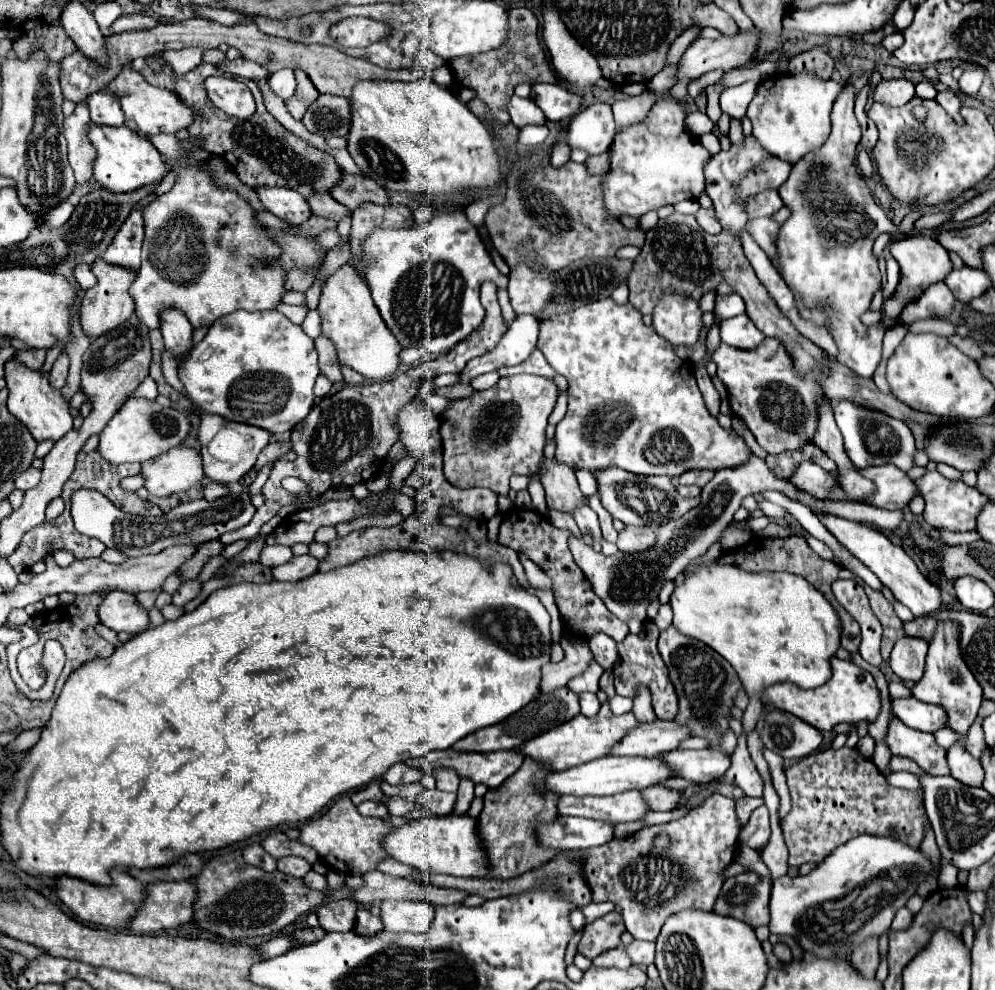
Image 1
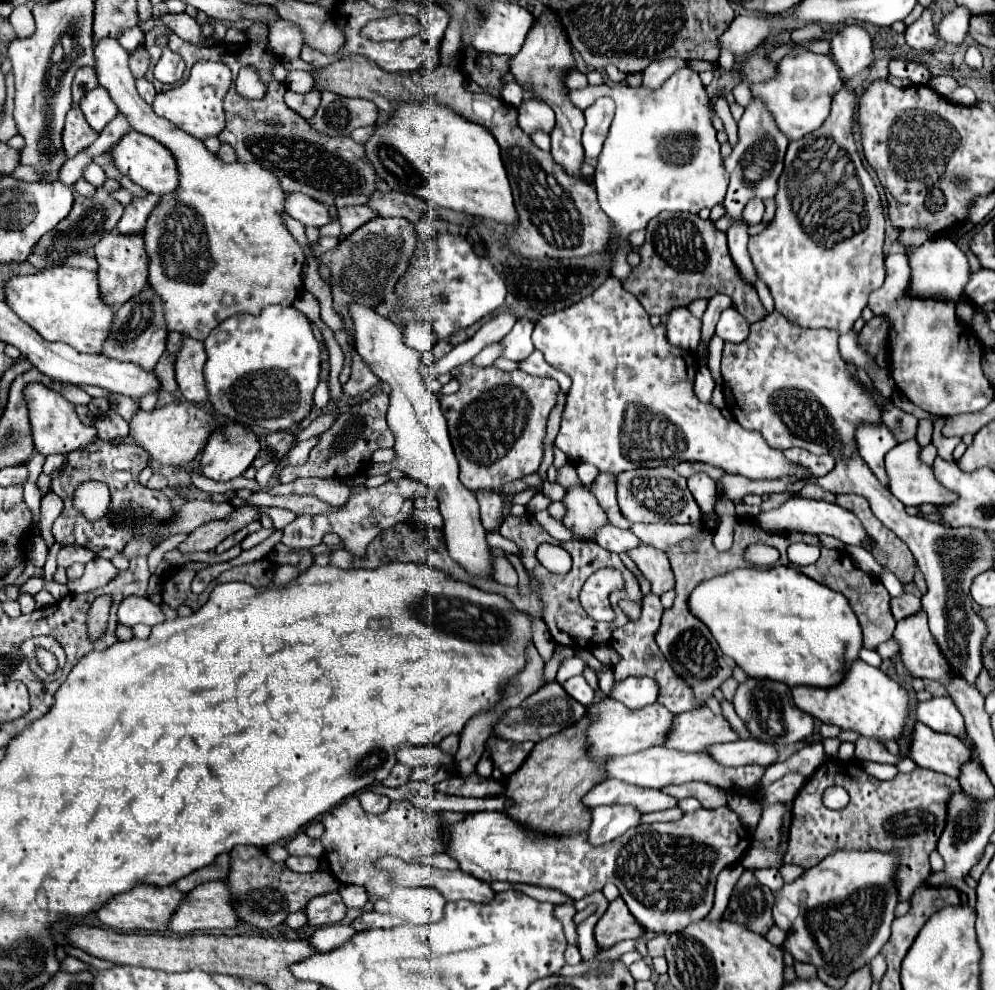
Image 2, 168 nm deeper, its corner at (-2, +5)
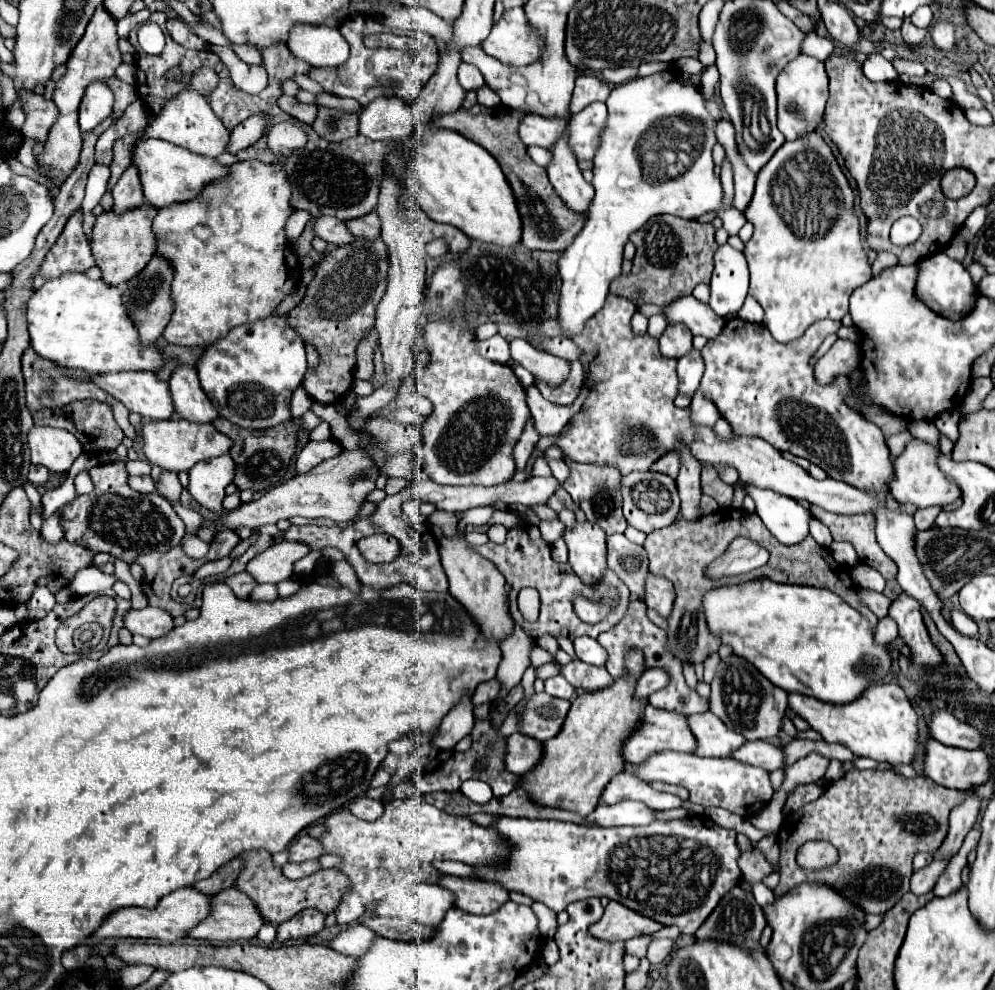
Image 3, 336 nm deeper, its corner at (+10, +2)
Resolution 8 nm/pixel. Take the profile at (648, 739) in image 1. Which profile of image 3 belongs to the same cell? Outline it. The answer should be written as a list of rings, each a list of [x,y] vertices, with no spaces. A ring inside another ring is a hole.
[[[710,710],[688,716],[688,726],[698,742],[694,750],[698,756],[730,756],[732,750],[746,742],[740,734],[728,730],[720,718],[714,718]]]

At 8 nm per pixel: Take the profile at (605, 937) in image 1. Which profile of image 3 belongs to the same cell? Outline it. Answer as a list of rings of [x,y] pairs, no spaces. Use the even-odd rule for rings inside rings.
[[[612,900],[604,908],[604,916],[590,926],[590,934],[594,938],[614,942],[614,940],[630,940],[640,934],[652,934],[660,928],[662,926],[658,922],[652,922],[650,918],[636,914],[634,910]]]

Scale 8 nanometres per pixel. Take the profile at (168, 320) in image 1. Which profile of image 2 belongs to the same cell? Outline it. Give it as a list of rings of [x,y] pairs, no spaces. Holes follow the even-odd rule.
[[[184,335],[184,345],[180,347],[176,357],[176,381],[184,399],[188,399],[194,405],[208,403],[204,363],[206,363],[204,345]]]

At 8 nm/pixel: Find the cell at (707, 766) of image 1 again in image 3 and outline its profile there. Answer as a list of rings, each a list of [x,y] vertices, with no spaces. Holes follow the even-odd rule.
[[[746,742],[742,744],[738,750],[734,750],[734,754],[730,754],[730,758],[750,764],[750,766],[760,766],[768,772],[778,770],[782,766],[784,754],[778,746],[770,744],[770,742]]]

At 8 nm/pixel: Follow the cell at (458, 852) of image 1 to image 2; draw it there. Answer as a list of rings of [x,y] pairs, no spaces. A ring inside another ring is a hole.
[[[718,807],[718,809],[698,809],[694,813],[686,813],[680,821],[674,821],[674,823],[650,823],[650,825],[638,825],[638,827],[632,827],[630,831],[626,831],[622,837],[606,843],[606,845],[590,845],[588,841],[588,833],[574,833],[574,835],[548,835],[548,833],[538,833],[538,831],[526,831],[526,827],[522,823],[516,823],[512,817],[508,817],[508,813],[496,813],[496,811],[480,811],[480,813],[470,813],[464,821],[456,823],[456,825],[448,825],[446,827],[446,839],[448,839],[448,847],[446,847],[446,853],[448,855],[454,855],[454,859],[458,859],[460,863],[460,869],[470,873],[470,875],[476,875],[476,879],[480,881],[486,881],[486,883],[492,883],[492,881],[508,881],[508,883],[526,883],[526,885],[536,885],[536,887],[550,887],[550,889],[556,889],[564,895],[568,895],[572,901],[578,901],[594,891],[602,891],[602,887],[606,883],[614,883],[618,889],[620,889],[620,897],[626,901],[630,913],[638,919],[638,923],[646,929],[646,931],[652,931],[652,933],[678,933],[682,931],[684,927],[688,927],[690,923],[694,921],[700,921],[708,915],[708,911],[712,909],[714,905],[714,887],[716,887],[716,877],[722,869],[738,863],[742,859],[742,855],[746,853],[748,849],[748,835],[746,835],[746,829],[742,827],[738,815],[730,809],[730,807]]]

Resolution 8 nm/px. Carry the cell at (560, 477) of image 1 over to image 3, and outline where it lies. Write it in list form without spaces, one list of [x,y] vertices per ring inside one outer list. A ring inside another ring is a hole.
[[[586,520],[576,522],[564,530],[564,542],[568,546],[568,562],[584,584],[594,584],[606,568],[606,534],[604,530]]]

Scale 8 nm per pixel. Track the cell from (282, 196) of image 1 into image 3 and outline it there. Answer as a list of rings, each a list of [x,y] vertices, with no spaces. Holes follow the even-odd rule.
[[[316,218],[314,220],[314,234],[334,246],[342,246],[354,240],[354,236],[346,230],[344,222],[340,222],[338,218]]]

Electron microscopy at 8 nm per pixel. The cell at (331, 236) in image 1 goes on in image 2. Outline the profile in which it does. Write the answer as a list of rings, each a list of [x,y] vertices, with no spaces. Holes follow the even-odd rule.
[[[322,237],[322,239],[318,241],[318,245],[312,249],[312,251],[314,251],[314,257],[320,257],[322,253],[334,249],[336,245],[338,245],[338,239],[334,239],[334,237]]]

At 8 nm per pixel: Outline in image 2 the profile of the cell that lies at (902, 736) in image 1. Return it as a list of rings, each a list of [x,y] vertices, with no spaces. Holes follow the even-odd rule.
[[[916,723],[912,733],[910,759],[916,765],[936,773],[958,777],[960,767],[972,759],[972,749],[968,749],[968,745],[958,737],[934,733],[930,727]]]

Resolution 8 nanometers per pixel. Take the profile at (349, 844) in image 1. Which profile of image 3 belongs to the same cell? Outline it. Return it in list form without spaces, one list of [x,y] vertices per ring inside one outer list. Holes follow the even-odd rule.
[[[420,796],[386,802],[384,814],[376,822],[360,820],[348,808],[340,808],[324,818],[324,826],[326,826],[326,832],[318,840],[322,842],[322,848],[326,850],[326,854],[334,854],[342,858],[342,862],[336,868],[342,870],[342,874],[346,874],[350,880],[350,890],[342,896],[342,902],[336,910],[338,924],[350,924],[350,922],[360,920],[368,904],[382,900],[388,892],[396,888],[410,886],[416,882],[428,882],[428,878],[432,878],[434,882],[434,878],[438,876],[438,870],[432,868],[434,860],[458,860],[470,866],[478,866],[478,864],[490,864],[490,862],[498,864],[502,858],[508,856],[506,842],[502,842],[502,838],[494,830],[478,826],[470,822],[468,818],[446,814],[426,804]]]

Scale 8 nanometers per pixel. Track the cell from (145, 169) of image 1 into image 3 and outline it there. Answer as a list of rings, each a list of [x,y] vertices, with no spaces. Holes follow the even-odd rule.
[[[154,138],[136,140],[136,144],[132,148],[132,166],[140,174],[142,192],[144,192],[146,202],[156,206],[156,208],[164,208],[164,206],[170,206],[174,202],[190,200],[208,182],[228,174],[226,166],[218,164],[214,158],[202,158],[198,154],[182,150],[180,146],[174,146],[174,144],[162,142],[162,140],[154,140]]]

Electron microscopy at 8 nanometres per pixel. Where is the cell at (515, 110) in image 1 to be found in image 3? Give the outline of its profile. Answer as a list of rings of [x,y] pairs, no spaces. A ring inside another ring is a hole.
[[[526,114],[518,126],[520,138],[526,146],[550,148],[562,132],[564,122],[560,118],[542,118],[536,114]]]

